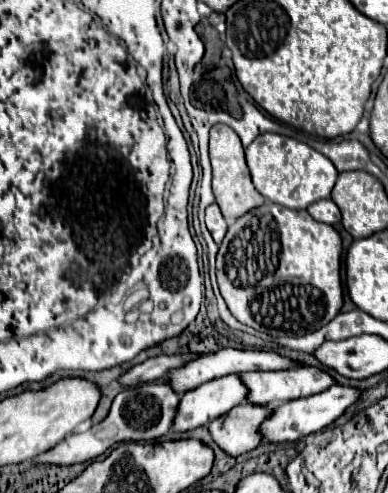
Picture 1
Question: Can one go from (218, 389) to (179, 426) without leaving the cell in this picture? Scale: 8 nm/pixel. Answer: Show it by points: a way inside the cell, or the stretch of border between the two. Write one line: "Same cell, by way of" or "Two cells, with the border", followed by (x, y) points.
Same cell, by way of (188, 424)

